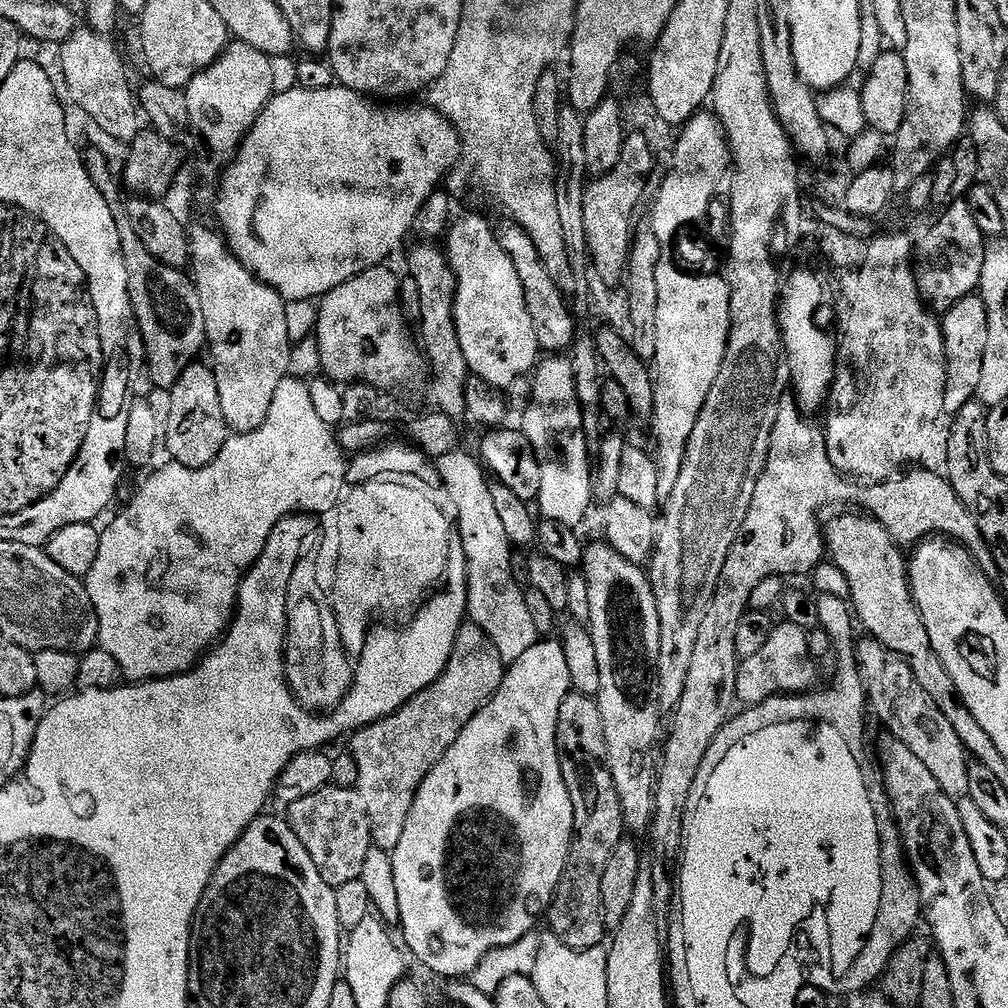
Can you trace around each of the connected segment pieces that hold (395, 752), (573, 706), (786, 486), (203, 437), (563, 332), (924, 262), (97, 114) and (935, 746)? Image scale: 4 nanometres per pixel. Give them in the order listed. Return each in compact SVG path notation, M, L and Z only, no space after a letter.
M465 622L458 630L454 650L446 670L433 684L426 686L410 702L386 719L367 724L351 737L350 754L360 767L359 791L365 794L380 792L380 800L372 800L372 842L383 852L391 854L402 842L410 806L414 806L416 791L426 774L458 742L458 734L494 698L502 686L506 671L506 657L498 654L498 646L479 626Z
M569 692L558 714L556 745L562 778L566 778L566 788L574 805L575 830L568 865L556 887L556 896L548 907L546 921L552 927L549 928L551 935L581 952L599 948L605 943L602 874L606 874L606 862L614 846L618 846L626 834L621 801L606 763L608 747L602 714L599 703L593 697L583 696L581 692Z
M781 403L778 422L770 438L768 461L758 478L758 486L754 486L754 502L750 502L746 522L742 522L742 530L726 558L726 566L722 566L714 602L710 602L710 610L706 610L706 619L694 646L686 690L682 692L679 707L674 710L676 721L672 724L668 742L662 746L650 827L652 852L656 855L656 860L651 861L654 906L658 910L671 909L674 904L674 877L684 850L686 810L698 787L702 758L706 757L715 736L738 704L738 657L734 646L738 622L742 622L745 612L749 611L750 596L763 579L771 576L790 578L803 572L812 574L825 563L826 536L822 524L816 521L816 508L822 507L827 500L855 506L872 519L880 520L893 542L904 550L929 538L947 538L961 544L988 577L1000 576L1000 567L996 565L992 549L982 538L982 530L978 530L978 522L970 518L970 510L962 506L952 484L941 473L939 476L936 472L908 470L883 482L857 482L839 472L834 462L830 462L824 428L807 420L812 418L792 404Z
M204 362L191 364L170 389L170 396L172 405L168 408L168 416L166 412L166 444L168 440L168 452L172 455L169 457L187 468L212 464L230 435L215 371Z
M515 222L507 223L499 225L498 228L500 245L502 250L506 250L506 254L510 254L510 258L514 262L514 270L518 270L518 278L522 278L530 318L536 324L540 351L544 354L567 353L575 342L578 325L573 316L573 309L564 301L565 293L554 282L554 278L550 278L542 258L538 258L538 250L534 246L534 242L530 242L526 230L519 228Z
M953 199L941 216L944 217L915 245L914 267L920 295L937 313L943 314L979 289L982 262L986 258L986 237L978 222L974 222L967 199Z
M87 26L77 27L70 38L59 45L60 72L72 95L71 103L86 110L86 114L90 114L90 118L94 118L94 122L98 122L98 126L102 126L102 130L107 130L112 137L131 142L142 128L138 119L138 100L134 88L128 85L124 60L112 39L111 35L96 32Z
M871 638L861 639L857 643L856 658L867 692L867 703L888 727L885 729L926 765L926 770L930 770L931 776L947 796L967 797L970 786L968 751L962 746L962 738L958 738L954 726L950 726L946 714L938 710L934 698L930 698L930 694L918 686L918 678L914 678L914 670L910 670L907 660Z

